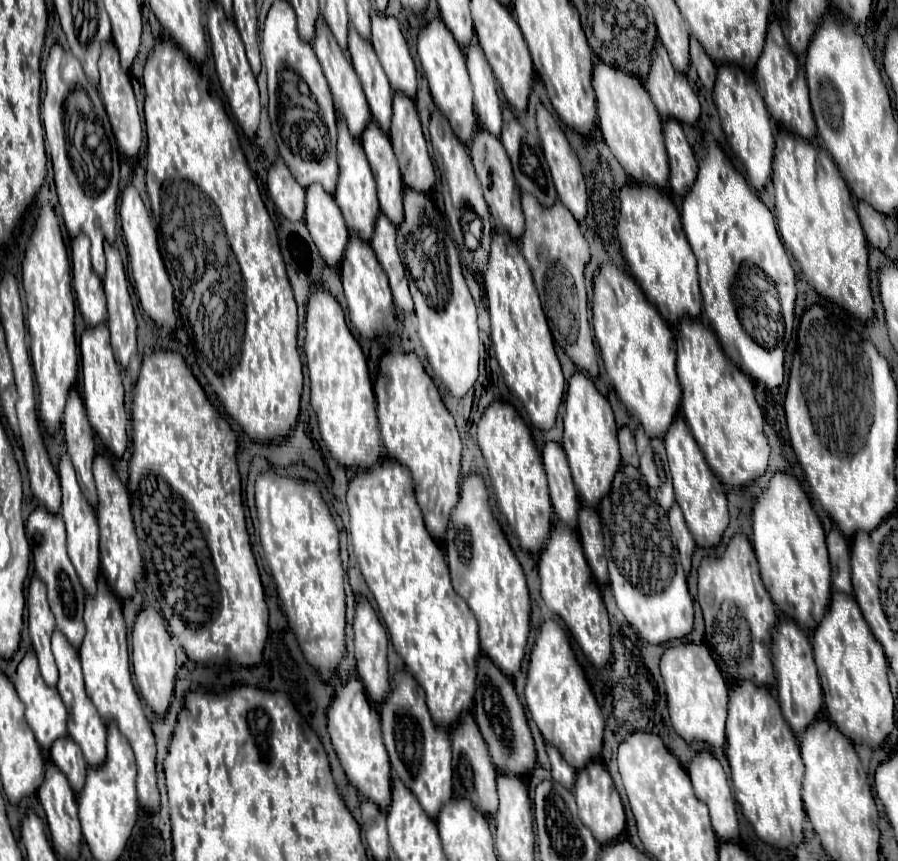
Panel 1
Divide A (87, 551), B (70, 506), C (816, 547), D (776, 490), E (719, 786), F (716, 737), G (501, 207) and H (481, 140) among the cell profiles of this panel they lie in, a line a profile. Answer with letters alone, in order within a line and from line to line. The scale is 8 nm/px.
A B
C D
E
F
G H

